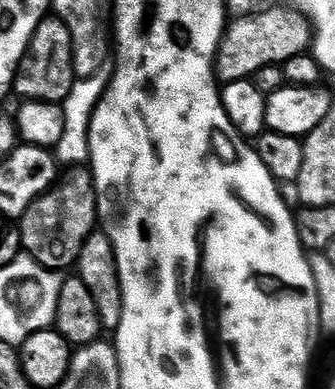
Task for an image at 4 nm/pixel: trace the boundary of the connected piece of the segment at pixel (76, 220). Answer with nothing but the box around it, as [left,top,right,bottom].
[17,166,98,272]

